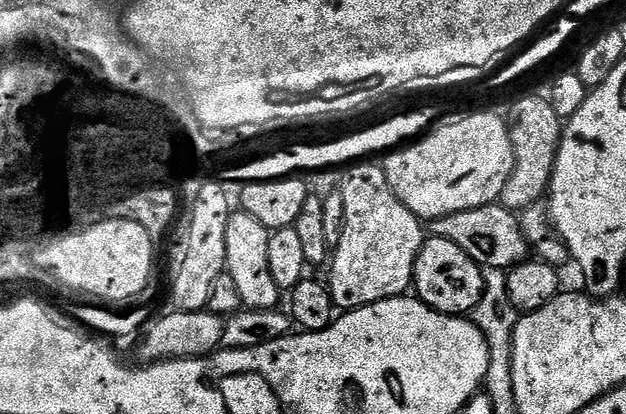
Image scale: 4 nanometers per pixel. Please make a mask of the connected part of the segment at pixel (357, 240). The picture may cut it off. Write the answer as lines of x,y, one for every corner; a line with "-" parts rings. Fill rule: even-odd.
360,161
355,165
347,168
348,176
344,179
344,184
340,187
340,207
344,210
344,228
340,231
340,240
335,240
334,254
330,259
330,268
332,267
332,283
330,282
330,290
332,293
332,300
336,302
337,308
341,312
353,311
356,307
365,307
371,303
377,303
383,299
395,299
403,296
404,291
413,286
414,276
416,273
416,258
420,255
420,250
424,248
424,240
426,238
426,231
422,228
422,221
414,213
410,213
410,209
406,209
406,205
402,205
402,201
398,201
398,197
394,193
394,189
390,189
390,181
386,181
386,173
383,166
376,161

